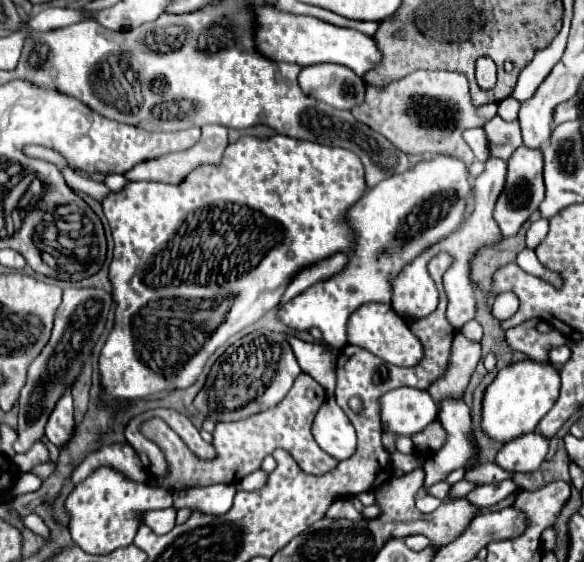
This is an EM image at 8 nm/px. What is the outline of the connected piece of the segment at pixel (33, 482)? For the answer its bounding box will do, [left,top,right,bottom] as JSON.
[16,473,40,495]

